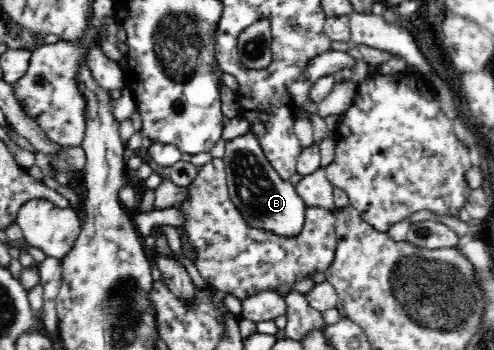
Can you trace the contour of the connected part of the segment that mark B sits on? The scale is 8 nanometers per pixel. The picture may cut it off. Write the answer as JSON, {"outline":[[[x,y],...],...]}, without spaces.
{"outline":[[[247,133],[226,141],[224,161],[230,200],[254,229],[266,229],[275,235],[298,237],[305,220],[304,200],[296,193],[290,180],[280,178],[266,158],[258,139]]]}

